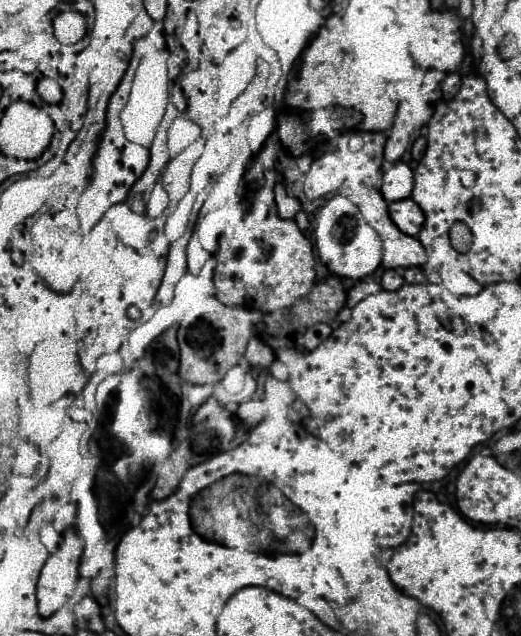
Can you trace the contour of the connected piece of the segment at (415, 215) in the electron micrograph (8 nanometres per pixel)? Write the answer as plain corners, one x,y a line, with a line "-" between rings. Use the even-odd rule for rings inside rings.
400,199
388,203
388,215
396,223
396,227
406,235
418,235
424,223
424,215
412,199

